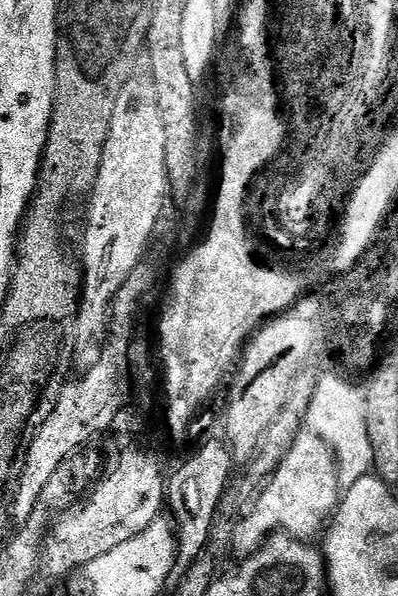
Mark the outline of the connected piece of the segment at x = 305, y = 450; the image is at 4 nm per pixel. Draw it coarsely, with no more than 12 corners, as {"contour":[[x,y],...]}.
{"contour":[[300,432],[236,526],[251,556],[279,533],[314,541],[341,499],[334,452]]}

